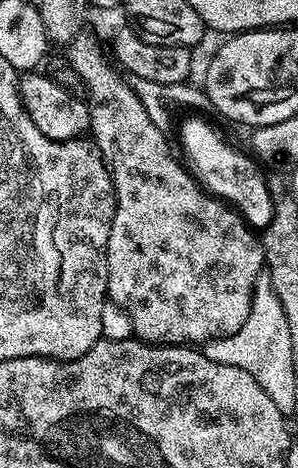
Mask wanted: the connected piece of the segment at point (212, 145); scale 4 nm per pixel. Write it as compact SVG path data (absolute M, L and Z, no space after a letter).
M190 115L180 126L181 157L186 169L207 193L234 207L251 229L263 230L270 224L273 212L263 167L253 155L238 150L226 141L203 115Z

